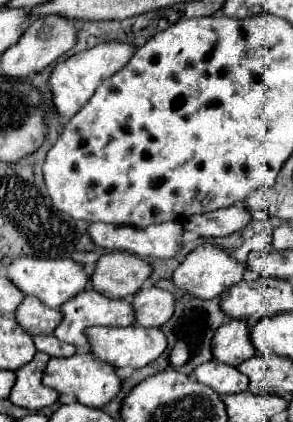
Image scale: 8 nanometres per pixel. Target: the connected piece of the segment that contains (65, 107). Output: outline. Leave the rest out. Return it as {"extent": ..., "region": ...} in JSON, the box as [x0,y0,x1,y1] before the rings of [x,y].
{"extent":[50,42,136,118],"region":[[[104,42],[104,44],[98,44],[90,50],[84,50],[84,52],[78,52],[70,58],[66,58],[64,62],[60,62],[54,70],[52,70],[52,76],[50,76],[50,86],[52,86],[52,102],[58,110],[60,116],[64,118],[70,118],[74,116],[90,98],[92,94],[96,92],[96,88],[110,76],[114,76],[118,70],[122,70],[122,66],[126,66],[130,62],[130,58],[134,56],[136,48],[128,42]]]}

